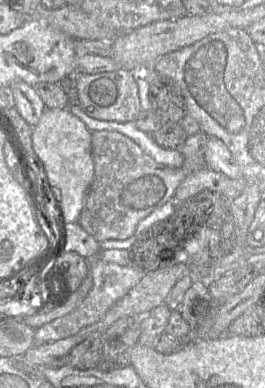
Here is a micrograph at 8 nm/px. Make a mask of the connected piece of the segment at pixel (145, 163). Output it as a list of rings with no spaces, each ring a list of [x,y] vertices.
[[[117,131],[92,132],[91,151],[94,178],[78,223],[99,243],[131,237],[143,218],[173,200],[178,185],[188,175],[207,168],[204,158],[185,158],[180,168],[158,163],[132,139]]]

